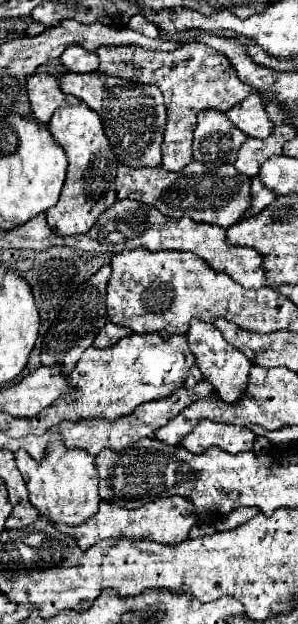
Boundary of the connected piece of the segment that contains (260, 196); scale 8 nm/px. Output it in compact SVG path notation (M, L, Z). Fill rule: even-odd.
M253 178L251 180L251 208L247 208L247 216L243 218L251 218L255 214L259 214L267 204L271 204L275 200L275 194L271 190L267 190L261 180Z

